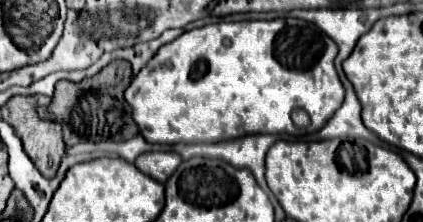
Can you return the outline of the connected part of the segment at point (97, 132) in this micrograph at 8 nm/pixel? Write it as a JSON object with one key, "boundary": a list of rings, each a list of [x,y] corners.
{"boundary":[[[119,61],[109,63],[103,67],[97,75],[87,77],[79,83],[73,81],[59,81],[53,93],[53,101],[49,103],[47,111],[51,113],[51,119],[57,121],[63,127],[63,137],[67,147],[79,143],[79,141],[127,141],[135,135],[139,135],[139,127],[133,121],[131,107],[123,99],[123,91],[129,87],[133,77],[131,63]]]}

